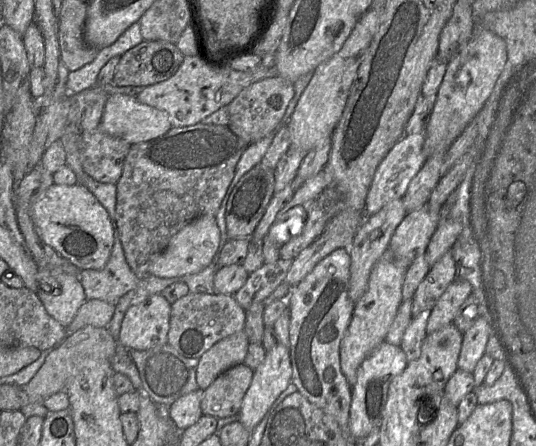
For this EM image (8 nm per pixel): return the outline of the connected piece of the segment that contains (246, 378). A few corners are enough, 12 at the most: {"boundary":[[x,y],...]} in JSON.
{"boundary":[[244,363],[203,390],[202,413],[238,415],[253,370]]}

